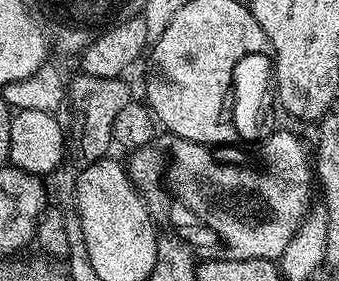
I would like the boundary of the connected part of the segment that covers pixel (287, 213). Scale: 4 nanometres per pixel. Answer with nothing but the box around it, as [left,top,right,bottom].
[131,129,315,261]

